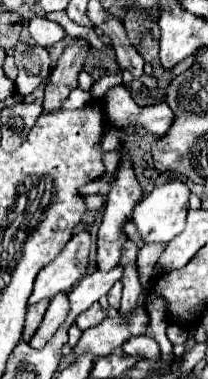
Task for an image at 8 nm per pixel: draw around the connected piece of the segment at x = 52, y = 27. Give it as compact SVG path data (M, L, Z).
M31 17L29 31L31 31L31 37L35 39L35 43L43 45L43 47L55 45L67 37L67 33L63 31L63 27L59 23L43 19L43 17Z

